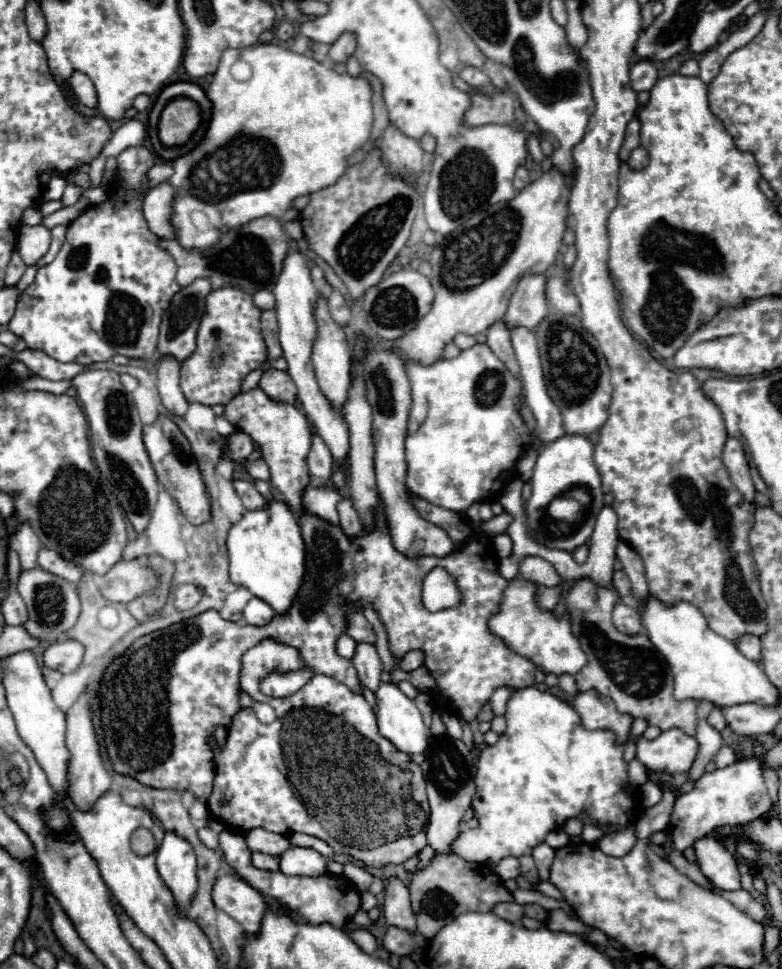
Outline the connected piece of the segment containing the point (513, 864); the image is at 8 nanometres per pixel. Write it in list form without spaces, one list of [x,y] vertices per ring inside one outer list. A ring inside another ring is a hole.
[[[503,858],[497,866],[495,866],[495,874],[499,874],[501,880],[511,880],[511,878],[517,878],[521,874],[519,870],[519,860],[517,858]]]

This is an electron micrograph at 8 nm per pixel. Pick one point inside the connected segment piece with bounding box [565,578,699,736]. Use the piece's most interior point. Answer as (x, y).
(628, 669)

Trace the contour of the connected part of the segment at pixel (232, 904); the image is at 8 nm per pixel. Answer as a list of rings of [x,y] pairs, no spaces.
[[[235,874],[215,882],[213,902],[221,912],[235,918],[247,934],[257,934],[261,930],[261,922],[269,910],[265,896]]]

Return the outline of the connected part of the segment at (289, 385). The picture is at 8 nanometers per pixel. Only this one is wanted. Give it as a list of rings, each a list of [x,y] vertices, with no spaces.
[[[265,370],[259,382],[259,388],[275,402],[295,402],[295,384],[291,382],[287,372],[281,370]]]

